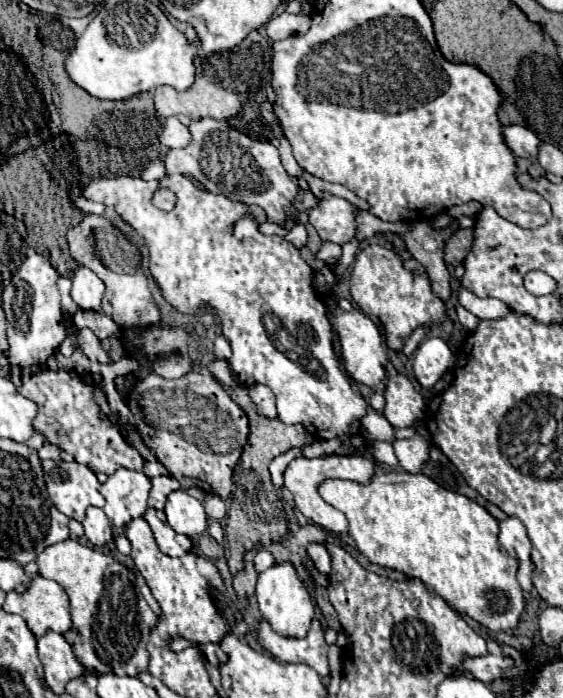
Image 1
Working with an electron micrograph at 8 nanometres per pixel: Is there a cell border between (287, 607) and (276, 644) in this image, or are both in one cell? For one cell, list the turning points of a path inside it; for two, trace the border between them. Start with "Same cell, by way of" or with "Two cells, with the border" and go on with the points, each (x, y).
Two cells, with the border (261, 618), (268, 621), (276, 633), (286, 637), (304, 638), (307, 634), (310, 634)

